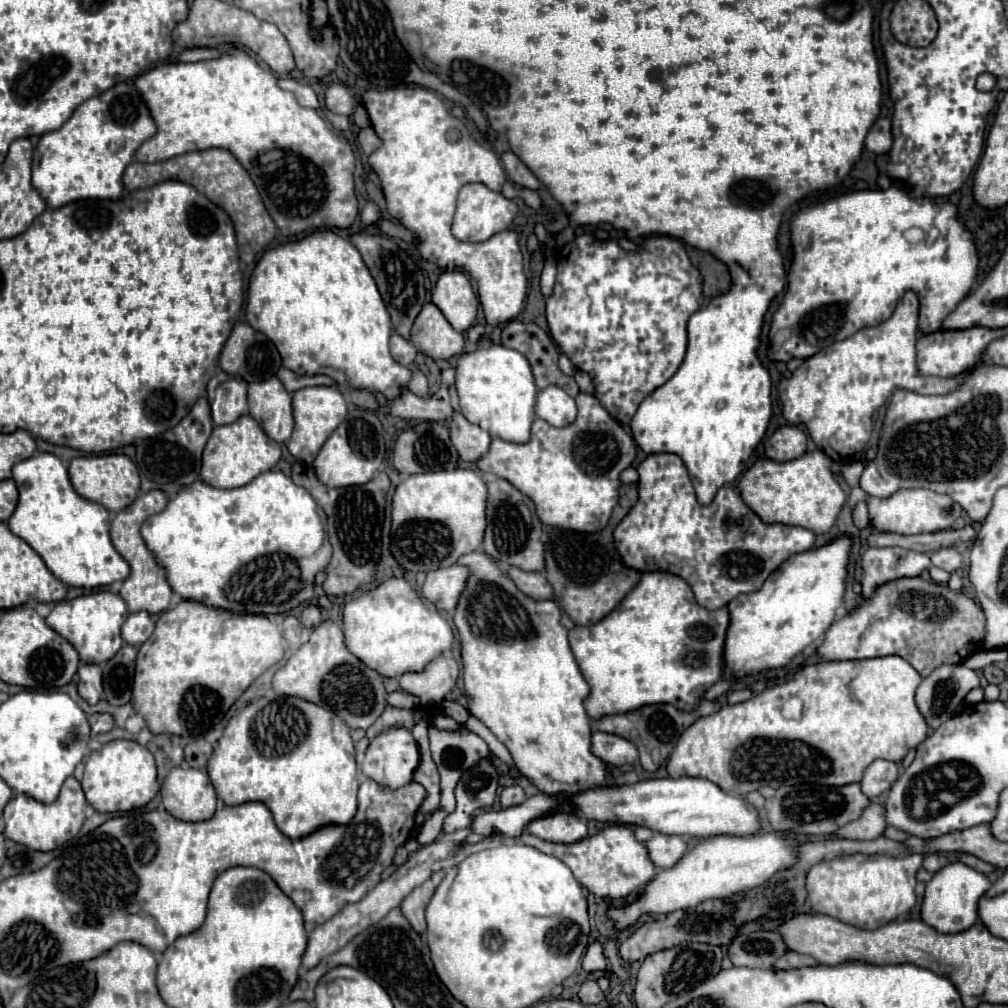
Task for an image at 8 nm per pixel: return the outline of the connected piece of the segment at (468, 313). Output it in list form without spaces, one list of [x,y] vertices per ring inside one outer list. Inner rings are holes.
[[[446,271],[438,277],[432,303],[442,309],[444,317],[458,333],[468,331],[476,323],[478,297],[468,277],[460,271]]]

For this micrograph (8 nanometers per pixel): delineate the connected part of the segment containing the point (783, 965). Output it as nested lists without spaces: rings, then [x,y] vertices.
[[[788,951],[784,957],[780,957],[774,967],[776,969],[800,969],[800,967],[816,967],[818,961],[808,957],[808,955],[800,955],[796,951]]]

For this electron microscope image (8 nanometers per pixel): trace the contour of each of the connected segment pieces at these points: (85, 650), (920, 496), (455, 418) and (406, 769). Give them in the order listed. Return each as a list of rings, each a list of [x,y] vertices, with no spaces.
[[[96,591],[90,595],[82,595],[70,601],[60,601],[52,609],[52,613],[46,617],[46,623],[56,631],[66,637],[78,649],[78,655],[84,663],[104,663],[118,649],[122,647],[122,637],[120,637],[120,627],[128,617],[126,603],[120,595],[110,593],[110,591]]]
[[[860,487],[852,489],[852,495],[856,495],[856,501],[860,501],[860,493],[868,505],[870,523],[878,531],[892,531],[892,533],[900,533],[900,535],[934,533],[934,531],[950,529],[952,523],[962,515],[962,507],[950,495],[940,495],[930,489],[900,489],[886,499],[872,497],[872,495],[864,493]]]
[[[456,395],[452,399],[454,405],[454,415],[448,421],[448,429],[450,429],[450,439],[454,443],[454,447],[460,453],[462,461],[476,461],[478,457],[482,457],[482,453],[486,453],[486,449],[490,447],[490,435],[480,429],[478,425],[470,423],[458,407]]]
[[[394,727],[370,741],[362,773],[382,787],[398,789],[410,783],[418,761],[420,753],[412,733],[402,727]]]

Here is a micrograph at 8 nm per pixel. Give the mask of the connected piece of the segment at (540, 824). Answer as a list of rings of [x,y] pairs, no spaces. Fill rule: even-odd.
[[[558,811],[550,817],[532,821],[528,831],[544,841],[552,843],[576,843],[588,837],[588,825],[584,819],[572,815],[570,811]]]

